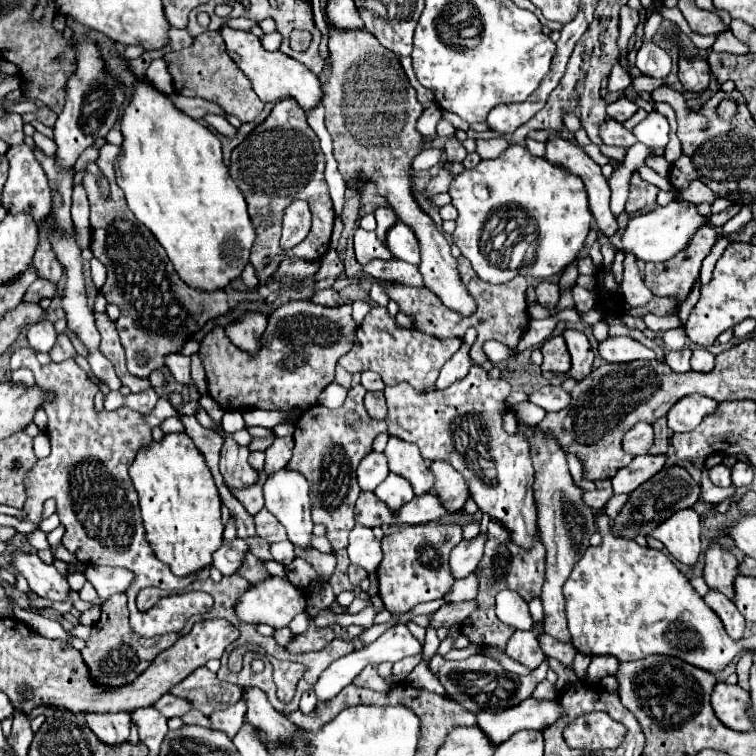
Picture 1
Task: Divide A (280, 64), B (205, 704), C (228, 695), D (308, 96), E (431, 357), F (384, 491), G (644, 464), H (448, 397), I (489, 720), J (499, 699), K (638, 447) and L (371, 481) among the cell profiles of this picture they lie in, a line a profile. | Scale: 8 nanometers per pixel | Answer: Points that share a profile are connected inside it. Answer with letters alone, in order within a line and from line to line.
A D
B C
E
F
G
H
I
J
K
L

